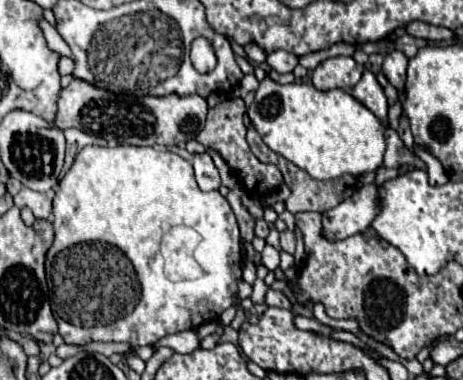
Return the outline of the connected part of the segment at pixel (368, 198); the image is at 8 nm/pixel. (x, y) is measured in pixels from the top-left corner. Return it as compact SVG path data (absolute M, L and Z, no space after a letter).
M366 184L356 196L340 202L334 210L322 214L322 234L326 240L344 240L364 232L378 214L378 188Z

